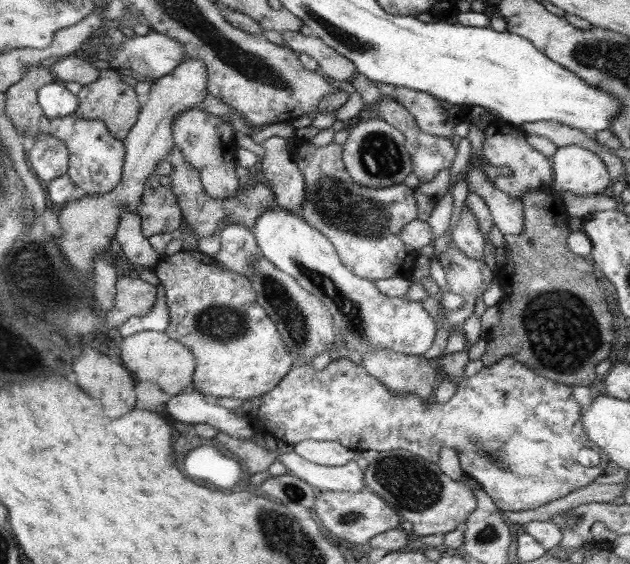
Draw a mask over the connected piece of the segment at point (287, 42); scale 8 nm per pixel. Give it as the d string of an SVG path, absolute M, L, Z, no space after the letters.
M285 31L282 33L284 45L296 53L306 53L317 63L319 72L338 85L350 86L355 78L356 67L352 61L337 53L323 40L313 35L307 36L300 31Z

